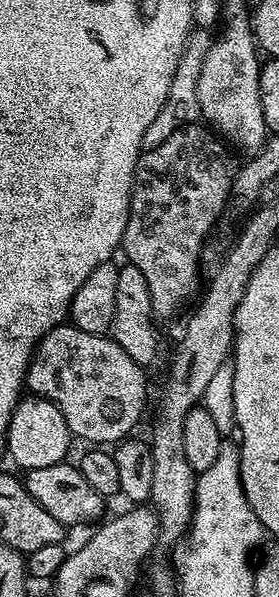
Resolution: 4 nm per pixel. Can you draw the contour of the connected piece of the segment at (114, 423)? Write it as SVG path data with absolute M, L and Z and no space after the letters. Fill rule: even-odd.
M60 324L54 326L36 346L27 368L25 386L32 395L48 398L61 408L61 416L65 416L65 424L76 439L84 438L87 444L118 444L132 433L130 430L143 414L143 405L147 402L147 378L143 372L144 367L111 336L81 332L76 326Z

